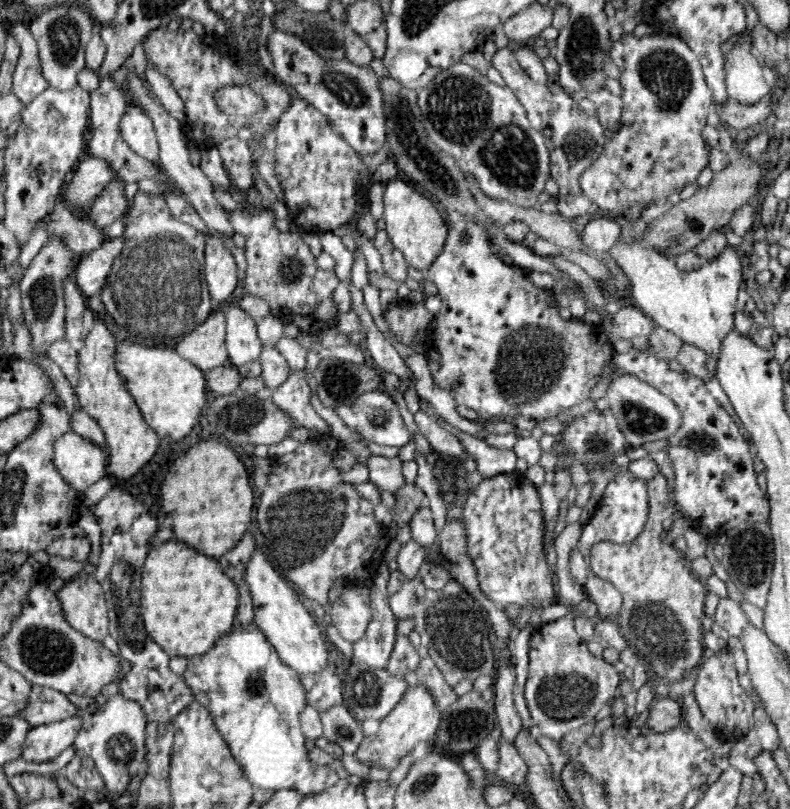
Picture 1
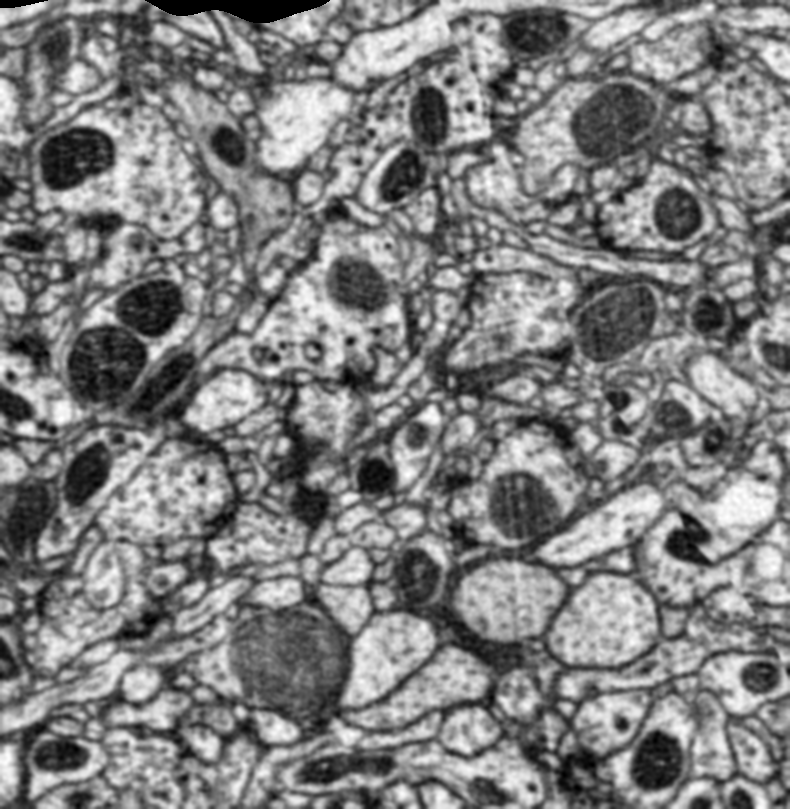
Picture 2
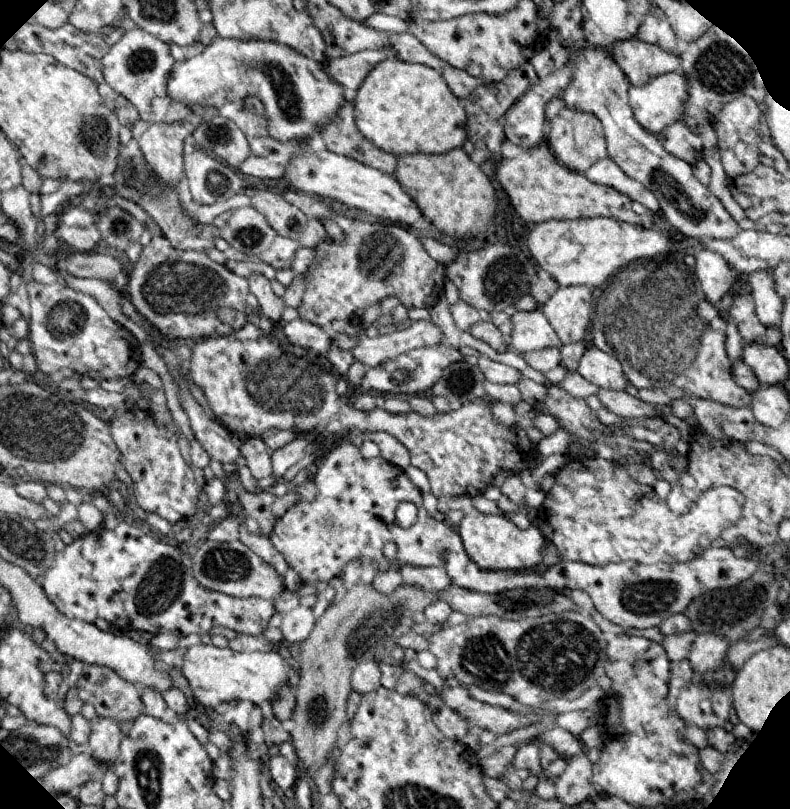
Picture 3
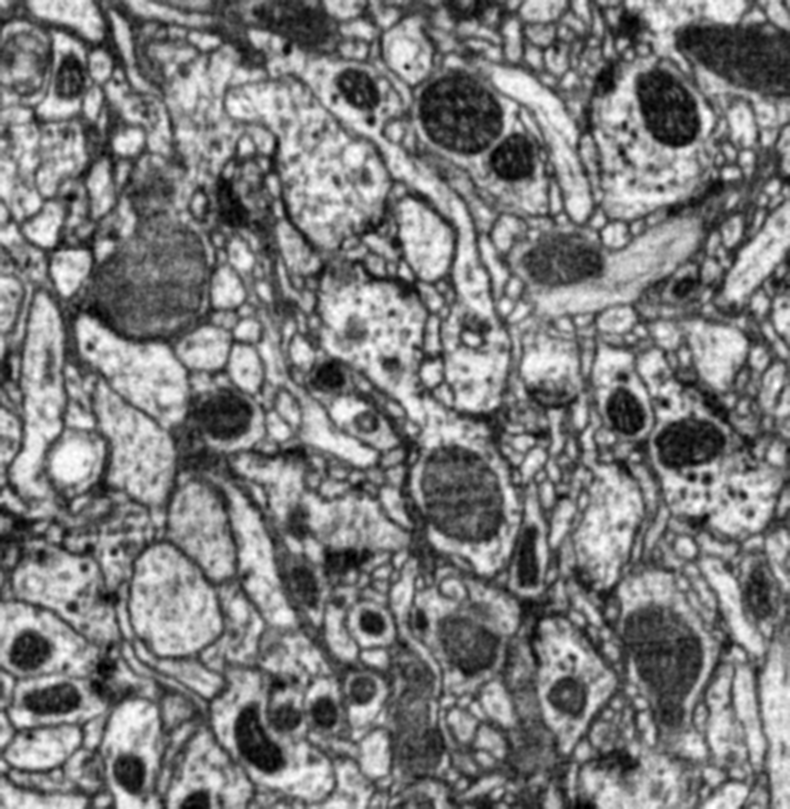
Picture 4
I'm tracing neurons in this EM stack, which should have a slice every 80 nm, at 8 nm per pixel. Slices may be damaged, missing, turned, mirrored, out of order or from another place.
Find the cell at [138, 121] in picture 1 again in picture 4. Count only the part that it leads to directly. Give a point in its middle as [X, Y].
[129, 141]

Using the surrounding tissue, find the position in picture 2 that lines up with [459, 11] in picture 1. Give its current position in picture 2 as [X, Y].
[5, 365]

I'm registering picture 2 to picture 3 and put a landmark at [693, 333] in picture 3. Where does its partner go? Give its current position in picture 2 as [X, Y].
[248, 681]

